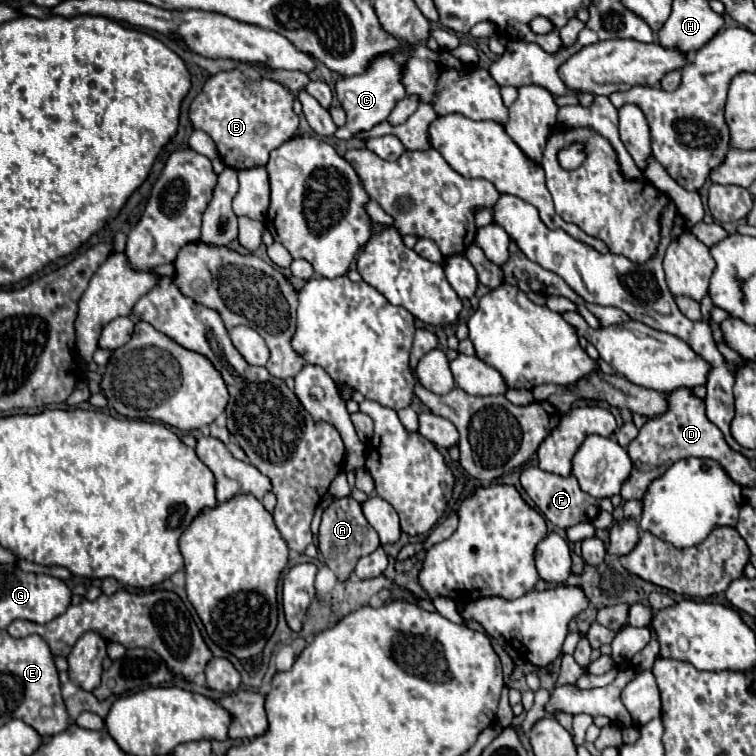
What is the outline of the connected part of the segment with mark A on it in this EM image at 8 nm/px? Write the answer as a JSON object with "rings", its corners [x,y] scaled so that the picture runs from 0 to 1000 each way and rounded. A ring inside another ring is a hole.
{"rings":[[[455,657],[442,663],[426,681],[423,705],[421,705],[421,726],[429,737],[429,745],[442,755],[447,769],[458,769],[463,758],[471,750],[471,742],[503,724],[503,713],[497,710],[497,702],[487,694],[479,668],[468,663],[466,657]]]}

